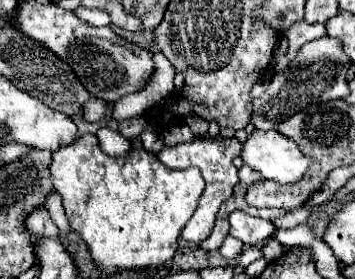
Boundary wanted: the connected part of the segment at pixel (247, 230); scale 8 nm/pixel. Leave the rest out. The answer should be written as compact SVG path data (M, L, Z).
M239 210L229 214L229 224L231 224L229 236L237 238L237 240L241 240L243 244L249 244L249 246L257 246L257 244L265 242L275 232L273 222L249 216L247 212L239 212Z

